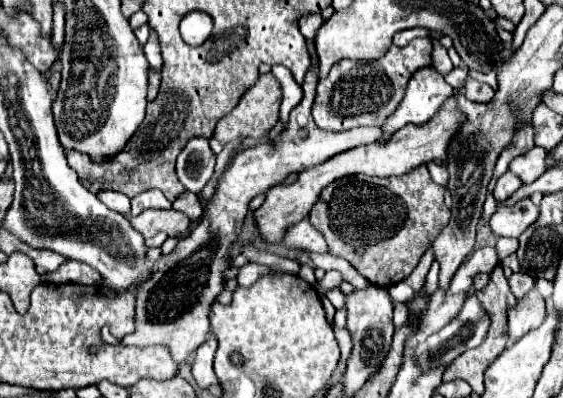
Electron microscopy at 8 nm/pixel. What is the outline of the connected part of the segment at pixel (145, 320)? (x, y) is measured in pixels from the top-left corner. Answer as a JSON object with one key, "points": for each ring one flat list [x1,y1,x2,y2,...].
{"points":[[307,41,307,49,311,58,309,72,306,73,303,82,303,100,293,108,289,122,285,130,271,142,271,144,259,144,253,148,241,150,233,162,227,166,227,170,219,176,215,184,213,198,209,202,209,210,205,208,201,224,191,232,187,238,187,244,177,244,177,248,161,256,155,262,155,274,153,280,147,280,137,290,137,330,133,334,127,334,123,340,117,340,109,328,105,326,101,330,103,340,107,344,123,344,123,346,167,346,173,360,185,362,191,352,195,352,197,346,201,346,209,336,209,310,215,304,217,296,225,288,225,270,229,268,229,254,235,244,235,240,241,234,241,226,247,214,247,204,257,194,267,192,271,186,283,182,287,174,301,172,309,166,317,166,327,162,331,156,345,152,349,148,375,142,377,136,381,136,379,128,355,128,351,132,321,132,313,124,311,118,311,106,315,98,315,88,318,79,315,76,315,64,317,54,314,41]]}

